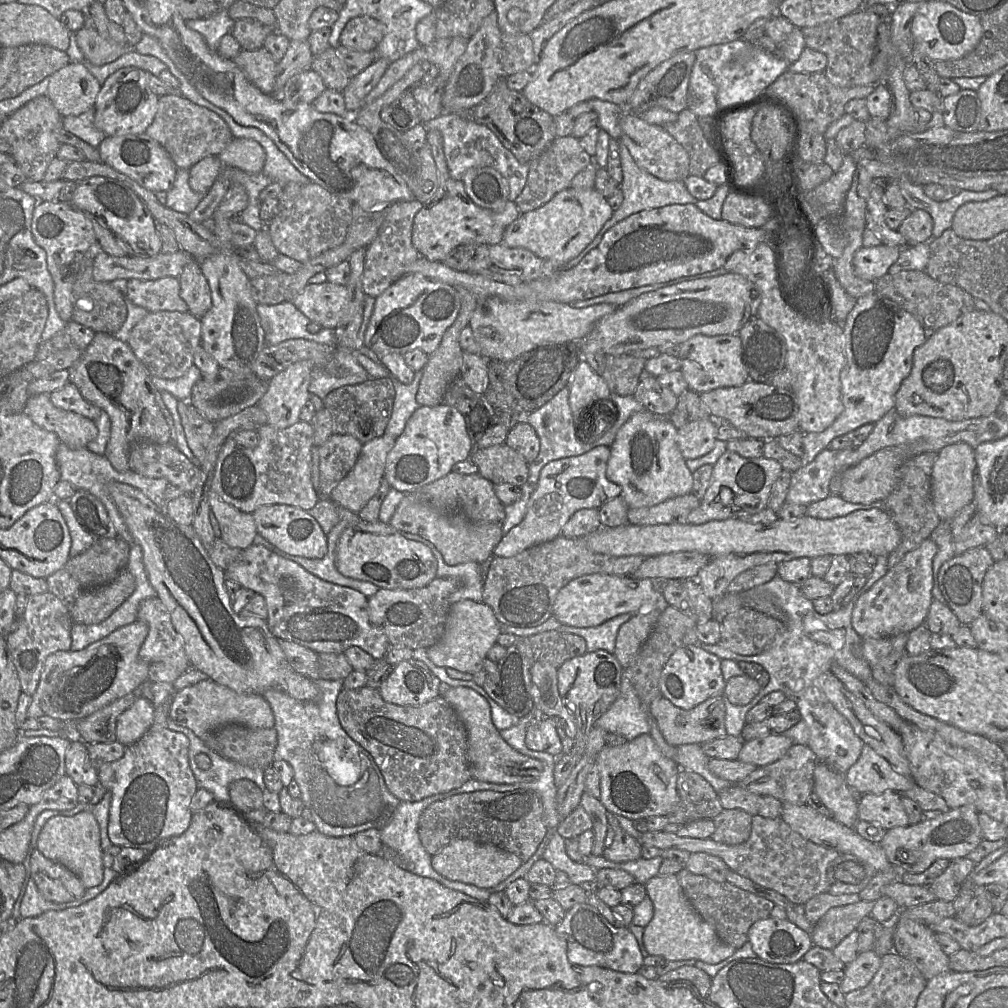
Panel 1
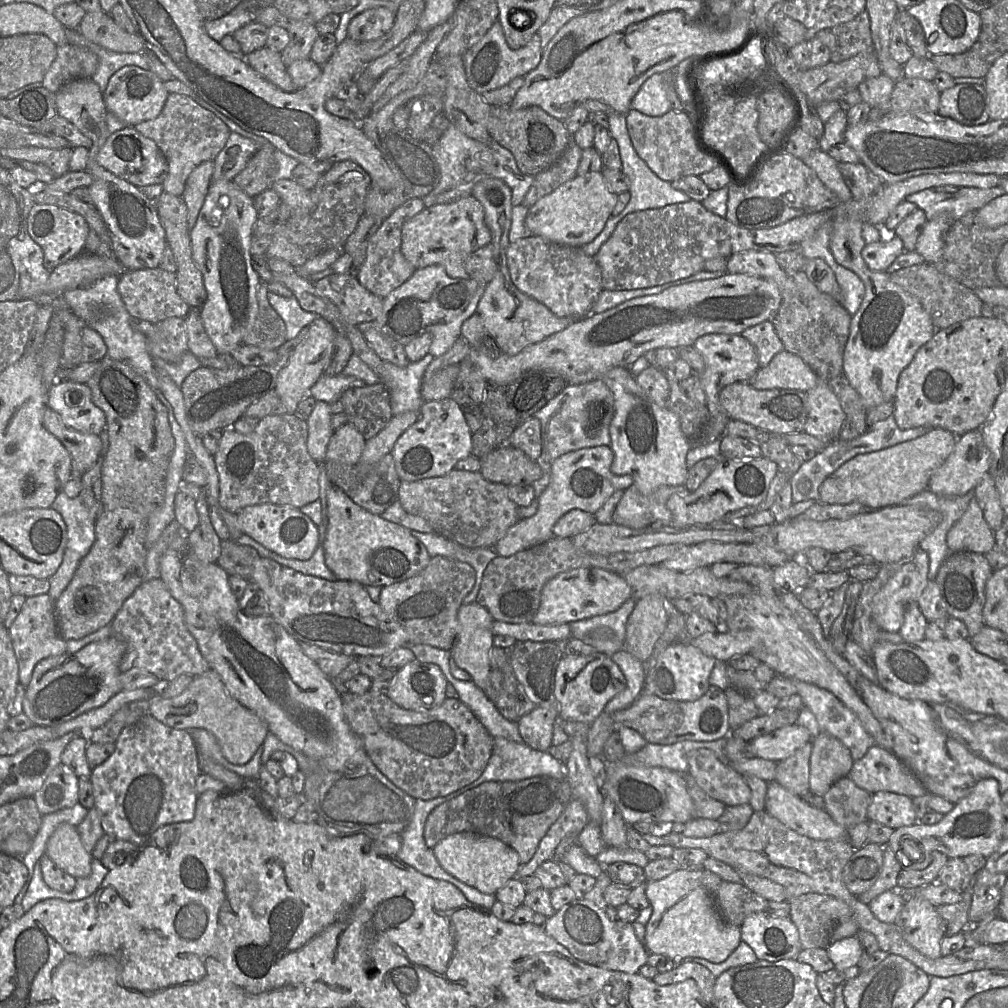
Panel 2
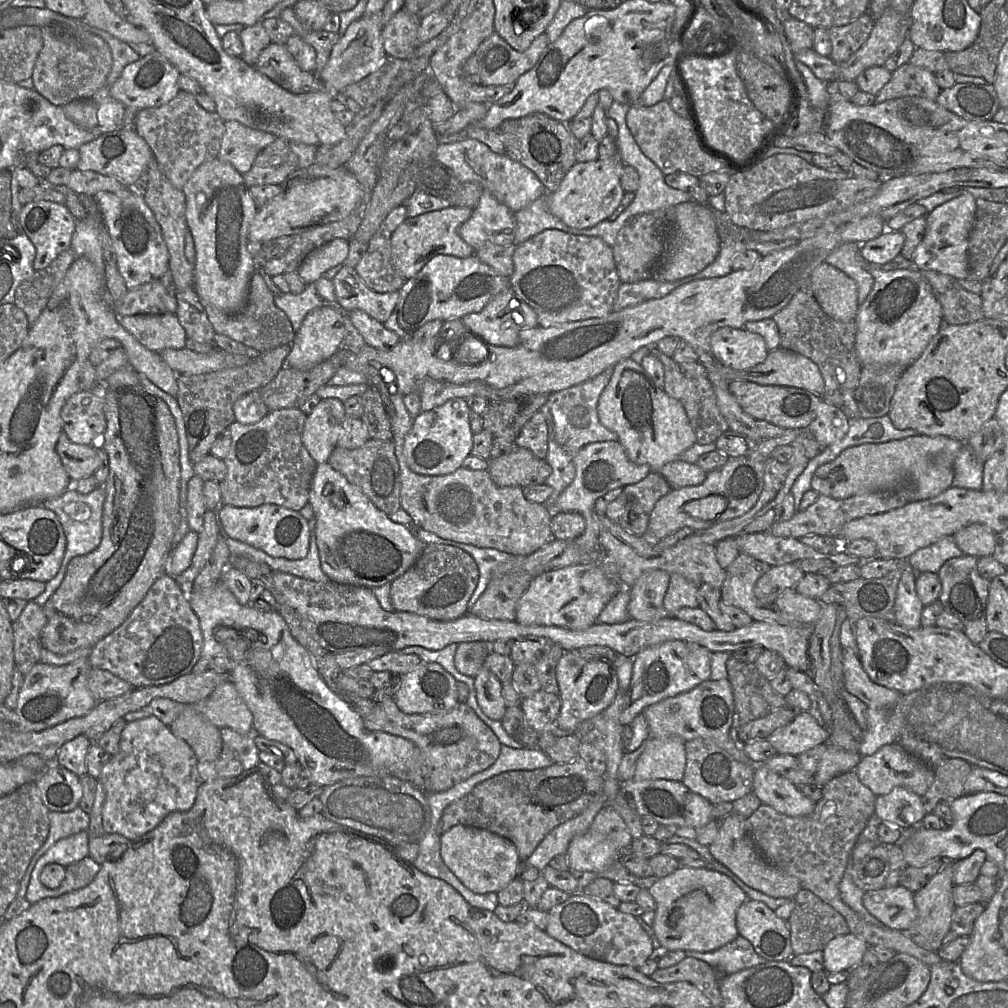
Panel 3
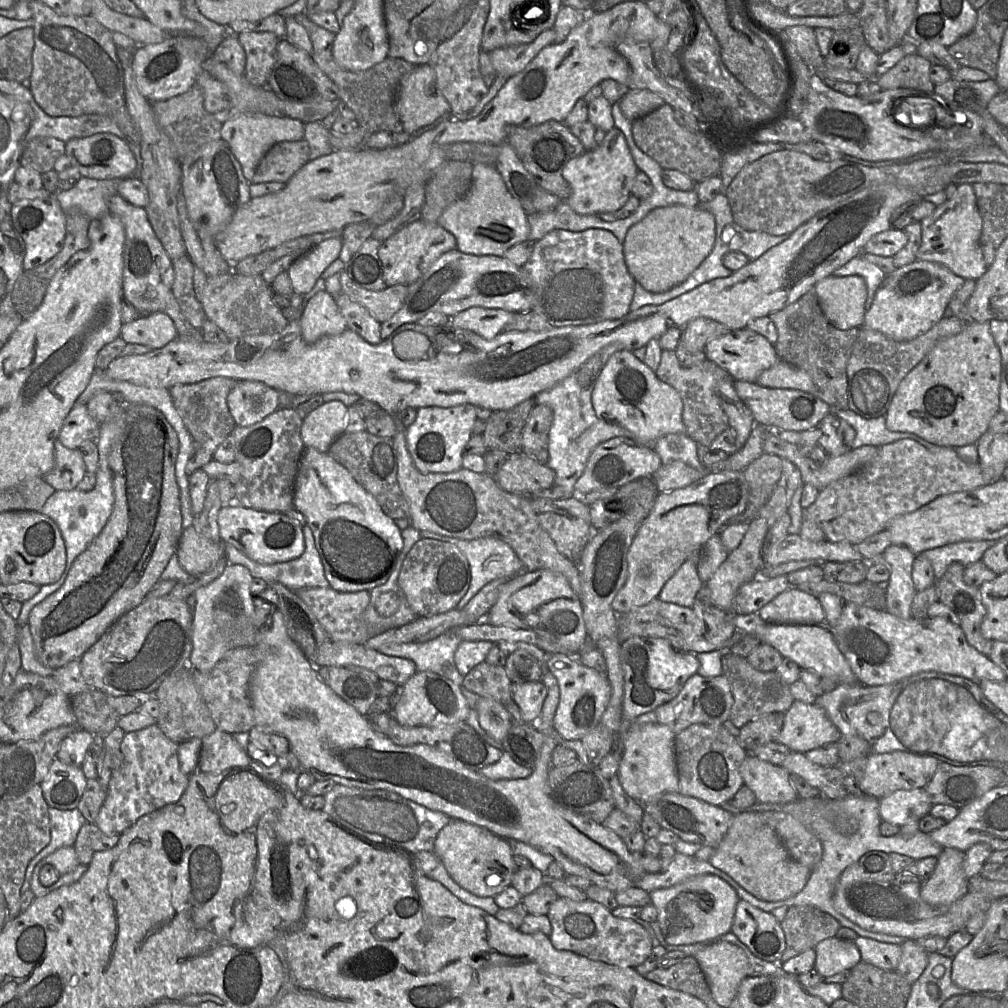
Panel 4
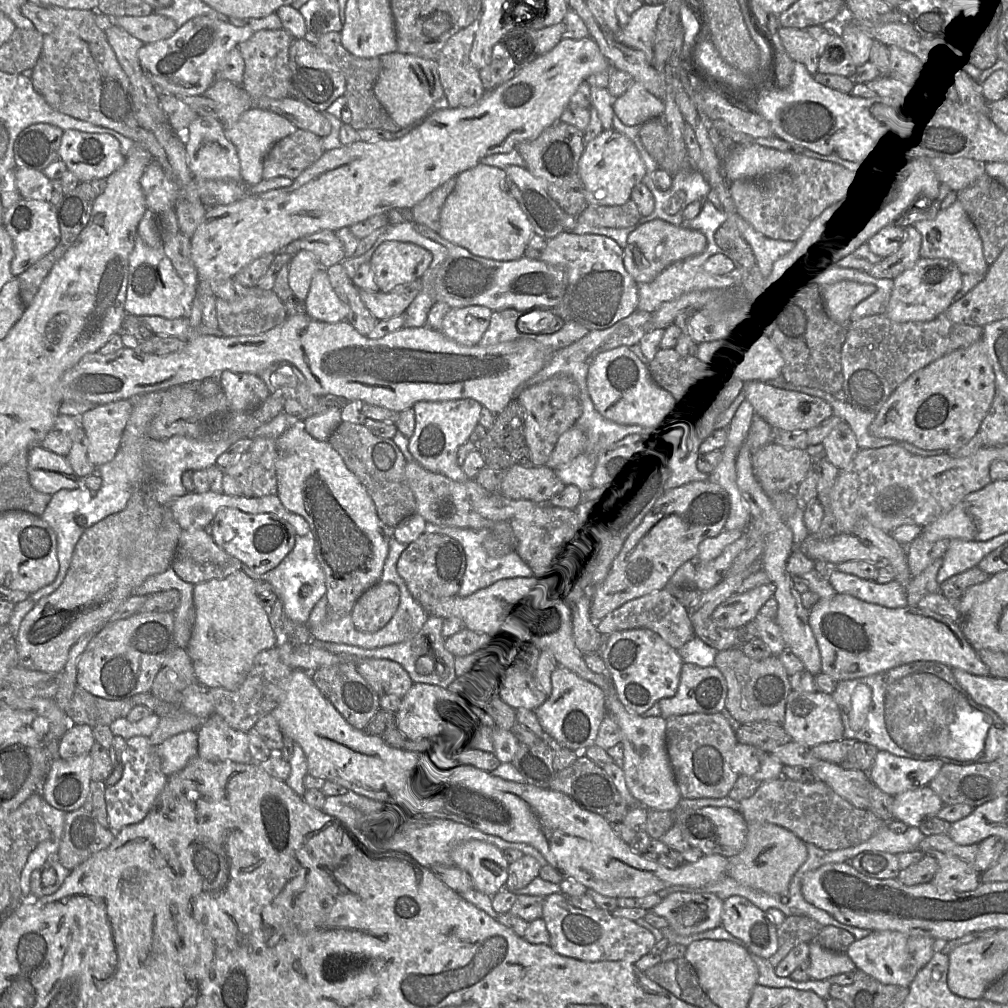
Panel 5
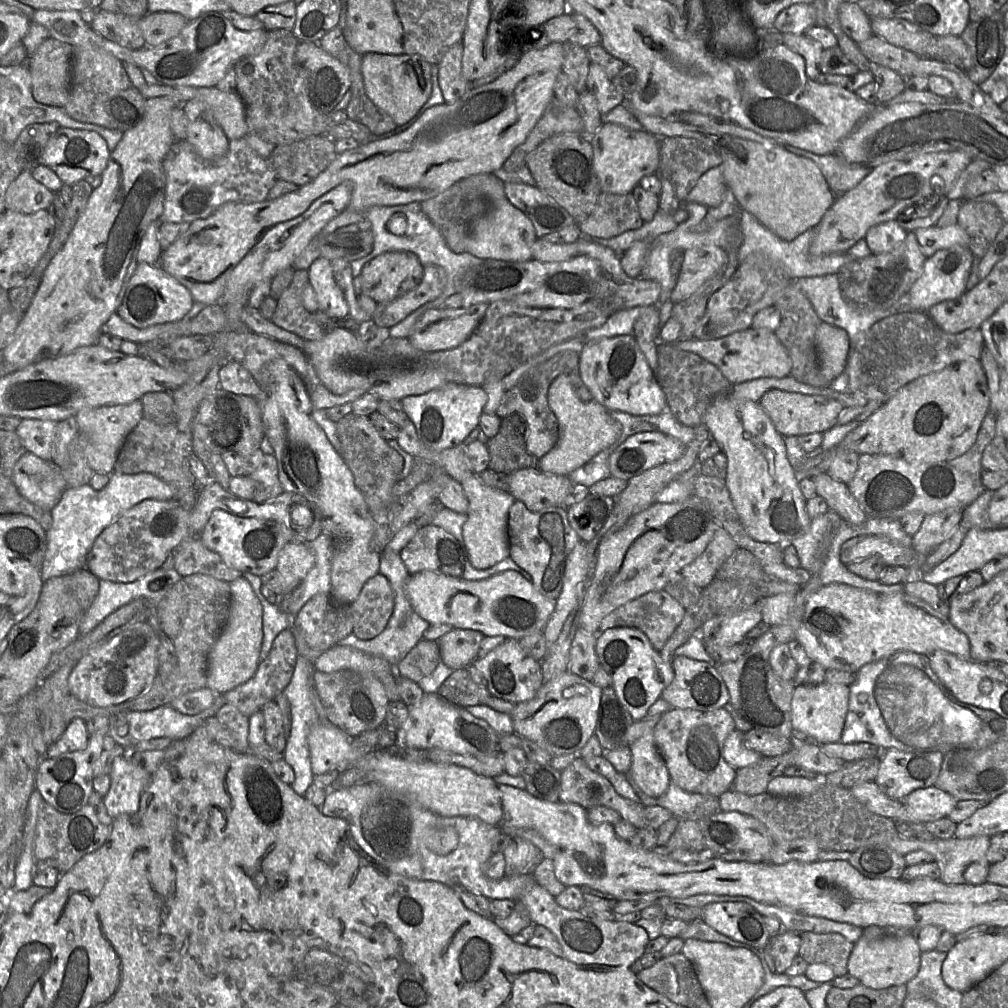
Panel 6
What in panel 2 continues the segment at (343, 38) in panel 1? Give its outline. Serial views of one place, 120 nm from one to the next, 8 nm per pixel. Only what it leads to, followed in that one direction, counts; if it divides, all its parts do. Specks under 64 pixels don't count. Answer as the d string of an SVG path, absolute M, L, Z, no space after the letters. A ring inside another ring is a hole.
M385 7L365 10L352 18L347 36L357 42L374 41L387 33L396 19L396 13Z

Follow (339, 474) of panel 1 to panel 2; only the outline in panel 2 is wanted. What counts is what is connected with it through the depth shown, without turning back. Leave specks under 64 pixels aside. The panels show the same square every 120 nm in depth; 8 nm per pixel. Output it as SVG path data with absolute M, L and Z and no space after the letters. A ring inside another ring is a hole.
M345 423L336 431L327 446L325 460L347 465L358 464L365 446L365 438L351 423Z

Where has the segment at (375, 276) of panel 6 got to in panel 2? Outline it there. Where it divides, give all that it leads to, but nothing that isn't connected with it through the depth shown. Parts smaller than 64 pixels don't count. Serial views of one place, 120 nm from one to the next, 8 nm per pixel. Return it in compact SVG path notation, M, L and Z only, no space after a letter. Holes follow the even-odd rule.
M469 195L449 203L424 207L407 220L401 230L401 252L415 269L439 264L452 278L468 278L466 259L477 249L488 245L491 240L483 207L477 199Z

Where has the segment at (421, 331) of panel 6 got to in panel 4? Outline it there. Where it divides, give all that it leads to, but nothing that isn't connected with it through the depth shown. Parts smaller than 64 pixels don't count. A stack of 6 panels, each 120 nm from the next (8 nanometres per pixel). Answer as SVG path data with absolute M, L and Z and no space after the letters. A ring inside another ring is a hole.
M471 307L450 317L457 329L472 331L491 340L504 331L514 313L500 308Z

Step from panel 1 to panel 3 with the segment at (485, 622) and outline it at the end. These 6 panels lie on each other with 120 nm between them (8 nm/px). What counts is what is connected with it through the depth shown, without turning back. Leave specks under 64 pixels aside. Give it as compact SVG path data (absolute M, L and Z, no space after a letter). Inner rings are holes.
M481 665L474 677L477 702L483 713L493 720L502 720L506 705L501 694L502 683L488 668Z

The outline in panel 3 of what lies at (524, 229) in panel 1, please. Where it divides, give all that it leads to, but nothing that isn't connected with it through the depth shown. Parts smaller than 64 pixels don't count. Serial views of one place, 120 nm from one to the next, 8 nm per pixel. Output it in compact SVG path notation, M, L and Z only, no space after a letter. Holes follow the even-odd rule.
M618 148L617 154L607 160L598 158L590 162L576 162L564 176L559 188L552 193L547 193L549 211L568 227L574 229L592 228L608 219L620 205L625 193L621 186L624 165L618 154Z

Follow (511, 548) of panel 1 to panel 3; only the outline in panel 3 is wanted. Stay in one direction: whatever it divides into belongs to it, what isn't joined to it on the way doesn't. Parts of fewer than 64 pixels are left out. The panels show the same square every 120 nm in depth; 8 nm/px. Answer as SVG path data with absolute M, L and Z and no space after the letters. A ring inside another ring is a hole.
M619 441L596 442L586 445L579 451L574 463L576 476L558 497L551 518L558 513L577 512L581 514L585 519L586 529L575 542L586 553L598 552L599 525L598 514L595 511L596 500L614 489L640 482L652 472L652 469L647 465L632 463Z

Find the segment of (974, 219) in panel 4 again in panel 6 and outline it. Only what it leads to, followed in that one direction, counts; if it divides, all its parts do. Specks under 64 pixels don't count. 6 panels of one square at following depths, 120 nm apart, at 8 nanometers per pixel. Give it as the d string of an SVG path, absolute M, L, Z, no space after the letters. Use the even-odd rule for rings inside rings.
M957 223L946 227L934 225L928 228L918 228L913 232L918 240L920 250L926 258L938 250L955 245L970 248L968 234Z

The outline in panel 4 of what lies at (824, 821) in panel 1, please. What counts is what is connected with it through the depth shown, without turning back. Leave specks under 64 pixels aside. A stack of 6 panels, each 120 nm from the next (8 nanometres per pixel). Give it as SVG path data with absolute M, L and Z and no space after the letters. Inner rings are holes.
M751 753L743 760L740 774L744 784L755 794L758 803L785 805L798 799L798 793L790 781L790 774L782 767L763 761Z

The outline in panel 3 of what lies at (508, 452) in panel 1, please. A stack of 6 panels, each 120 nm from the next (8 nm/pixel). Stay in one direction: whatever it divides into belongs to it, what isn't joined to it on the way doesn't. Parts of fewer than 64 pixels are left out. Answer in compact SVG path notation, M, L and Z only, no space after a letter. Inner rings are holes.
M514 447L506 455L488 459L488 473L499 487L525 488L545 484L552 468L531 451Z

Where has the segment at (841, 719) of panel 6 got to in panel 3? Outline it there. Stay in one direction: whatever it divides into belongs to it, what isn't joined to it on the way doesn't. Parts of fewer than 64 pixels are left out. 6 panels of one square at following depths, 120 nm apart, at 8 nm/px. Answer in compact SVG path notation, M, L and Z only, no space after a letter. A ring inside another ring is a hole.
M798 711L794 719L773 732L766 740L778 754L798 756L818 745L828 743L830 733L809 711Z

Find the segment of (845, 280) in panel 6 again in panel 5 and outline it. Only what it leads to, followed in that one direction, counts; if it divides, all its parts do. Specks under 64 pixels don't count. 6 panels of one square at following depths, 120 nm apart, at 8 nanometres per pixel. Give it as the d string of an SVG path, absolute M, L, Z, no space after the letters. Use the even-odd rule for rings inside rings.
M915 226L906 228L906 240L899 250L877 262L869 274L875 278L895 279L911 268L920 258L922 238Z

